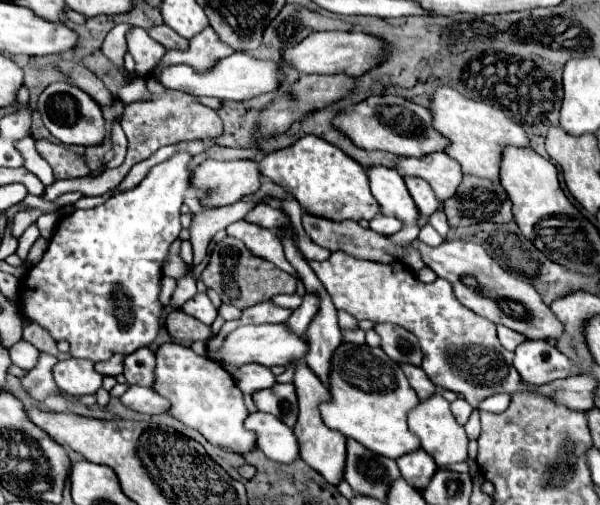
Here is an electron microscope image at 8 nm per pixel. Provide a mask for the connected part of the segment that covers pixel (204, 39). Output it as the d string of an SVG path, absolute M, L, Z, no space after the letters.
M206 26L202 34L196 34L196 38L188 40L188 50L168 50L160 64L162 66L190 64L194 70L206 70L218 58L224 58L230 54L234 54L234 50L230 46L224 46L224 42L216 38L216 32L210 26Z

